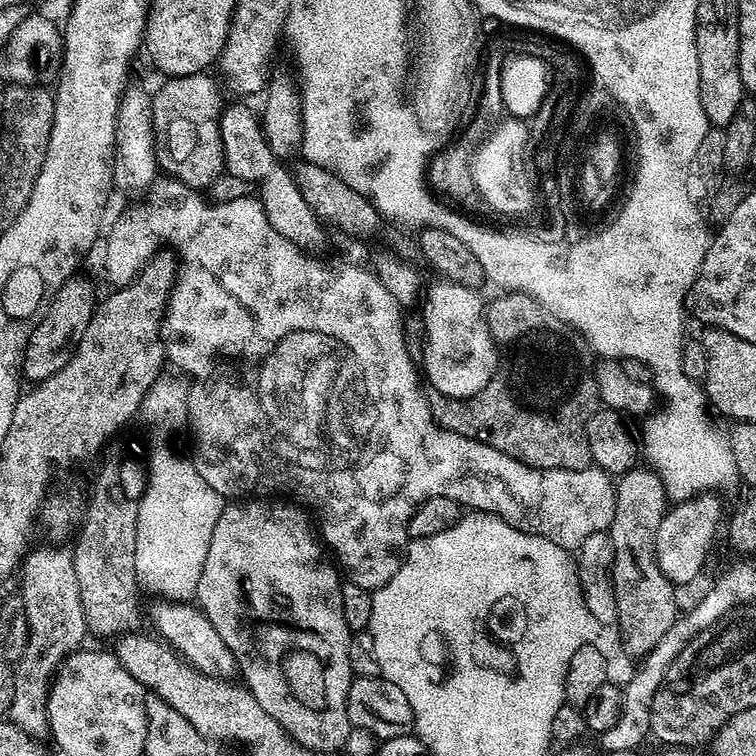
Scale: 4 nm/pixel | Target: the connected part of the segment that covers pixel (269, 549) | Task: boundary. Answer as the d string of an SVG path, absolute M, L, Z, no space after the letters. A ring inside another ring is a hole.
M280 498L245 500L248 500L245 504L229 503L218 518L195 599L208 621L216 627L223 647L237 652L240 660L250 658L252 664L262 665L247 679L260 684L255 686L254 693L266 713L272 715L296 743L313 753L344 748L354 728L348 706L348 691L354 679L350 651L354 632L342 614L341 573L331 559L324 557L325 545L318 539L313 521L303 507L292 502L283 504ZM227 580L232 580L232 588L224 585Z

